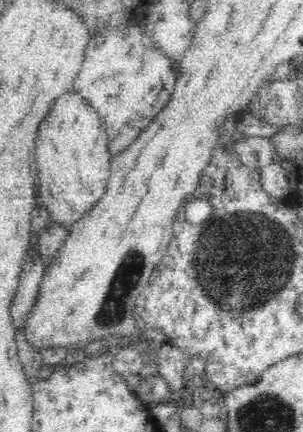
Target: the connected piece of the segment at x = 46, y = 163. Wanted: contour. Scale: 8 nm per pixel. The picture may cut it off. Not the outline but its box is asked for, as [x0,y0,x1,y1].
[35,87,111,229]

